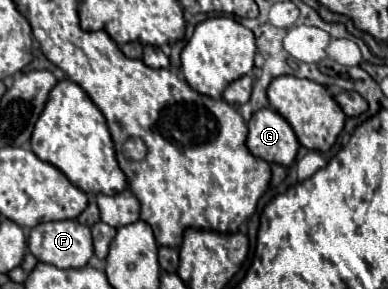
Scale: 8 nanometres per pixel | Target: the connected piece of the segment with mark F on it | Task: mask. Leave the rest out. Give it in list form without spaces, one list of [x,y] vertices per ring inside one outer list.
[[[51,221],[39,223],[31,229],[27,239],[29,251],[37,257],[37,261],[53,263],[55,267],[85,267],[87,261],[93,257],[93,239],[89,227],[77,221]]]

